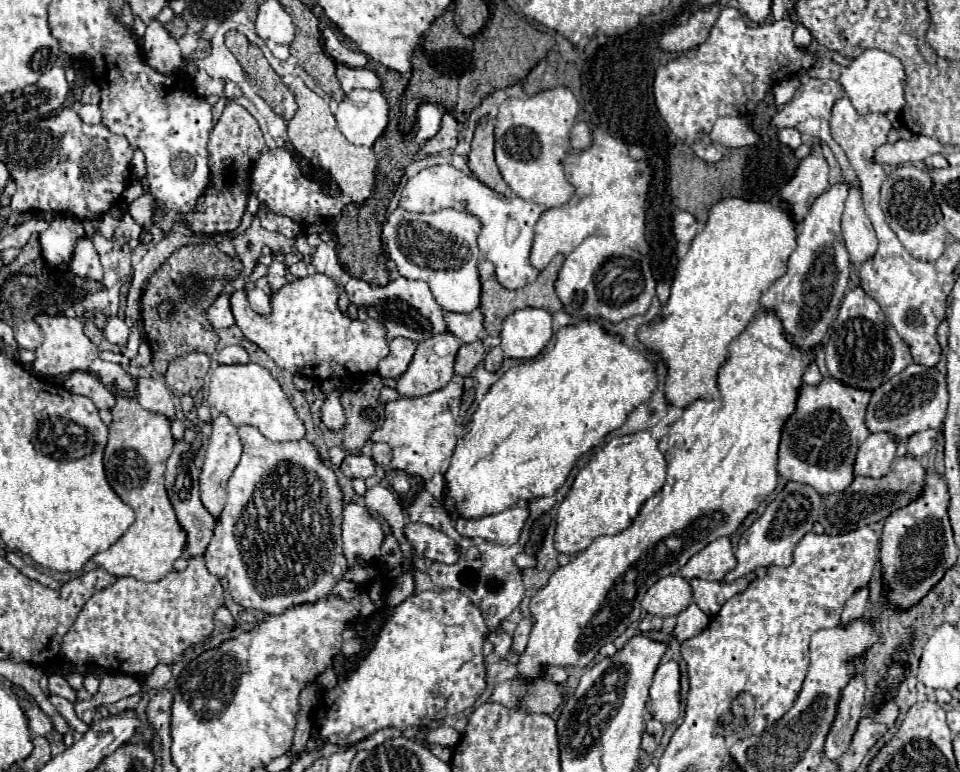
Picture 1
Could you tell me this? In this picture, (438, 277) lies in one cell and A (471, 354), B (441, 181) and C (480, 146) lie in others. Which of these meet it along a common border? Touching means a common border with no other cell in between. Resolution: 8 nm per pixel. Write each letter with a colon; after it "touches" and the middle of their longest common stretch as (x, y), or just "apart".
A: apart
B: touches (453, 208)
C: apart

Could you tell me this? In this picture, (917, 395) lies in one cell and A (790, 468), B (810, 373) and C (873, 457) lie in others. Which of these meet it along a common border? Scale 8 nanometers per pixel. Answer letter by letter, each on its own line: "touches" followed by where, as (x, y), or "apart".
A: touches (865, 413)
B: apart
C: touches (888, 433)

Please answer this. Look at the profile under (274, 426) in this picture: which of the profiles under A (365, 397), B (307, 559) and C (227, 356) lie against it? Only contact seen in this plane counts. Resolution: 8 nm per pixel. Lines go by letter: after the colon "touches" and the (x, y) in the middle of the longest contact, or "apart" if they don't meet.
A: apart
B: touches (266, 436)
C: touches (236, 363)

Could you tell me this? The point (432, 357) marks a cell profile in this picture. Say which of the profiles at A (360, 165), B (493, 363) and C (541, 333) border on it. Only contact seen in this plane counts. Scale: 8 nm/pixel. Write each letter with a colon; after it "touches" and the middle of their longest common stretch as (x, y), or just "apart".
A: apart
B: apart
C: apart

